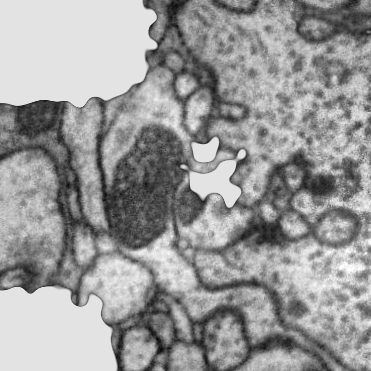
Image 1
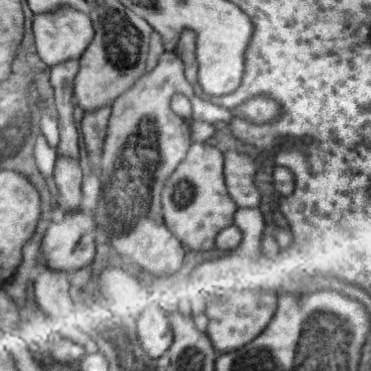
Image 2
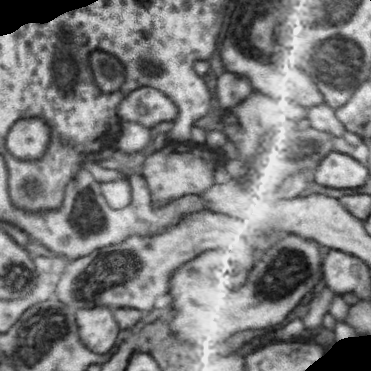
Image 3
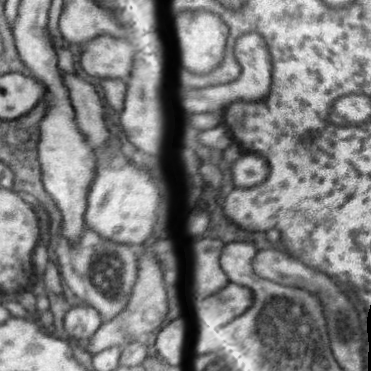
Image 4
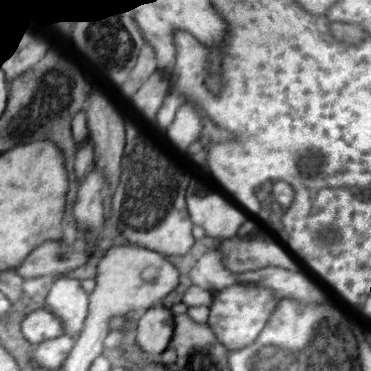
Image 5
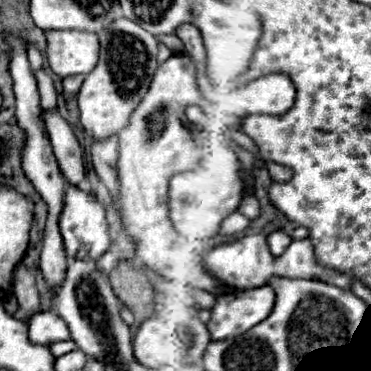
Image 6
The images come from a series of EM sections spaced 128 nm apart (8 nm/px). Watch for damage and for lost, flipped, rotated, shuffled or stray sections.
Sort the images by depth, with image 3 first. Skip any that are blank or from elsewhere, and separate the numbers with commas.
3, 4, 6, 2, 5, 1

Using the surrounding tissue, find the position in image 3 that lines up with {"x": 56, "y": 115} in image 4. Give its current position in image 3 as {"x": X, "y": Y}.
{"x": 155, "y": 360}

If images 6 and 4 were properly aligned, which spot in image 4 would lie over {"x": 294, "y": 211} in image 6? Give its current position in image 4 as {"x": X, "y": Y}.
{"x": 262, "y": 214}

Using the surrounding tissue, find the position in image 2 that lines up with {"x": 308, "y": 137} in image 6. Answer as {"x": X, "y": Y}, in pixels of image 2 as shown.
{"x": 301, "y": 146}

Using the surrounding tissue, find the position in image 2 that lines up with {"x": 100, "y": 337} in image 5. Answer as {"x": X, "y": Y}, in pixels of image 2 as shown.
{"x": 97, "y": 343}

